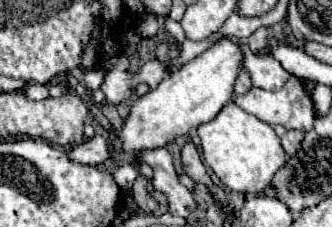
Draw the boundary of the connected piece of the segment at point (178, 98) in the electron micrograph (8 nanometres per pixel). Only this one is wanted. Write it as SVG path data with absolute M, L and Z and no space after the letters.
M222 38L204 54L184 64L178 72L170 72L158 84L158 88L150 90L132 104L130 114L124 120L122 130L118 132L122 152L130 156L140 156L140 152L144 150L162 148L174 142L178 136L188 134L192 128L210 122L232 98L240 60L240 48L228 38Z

